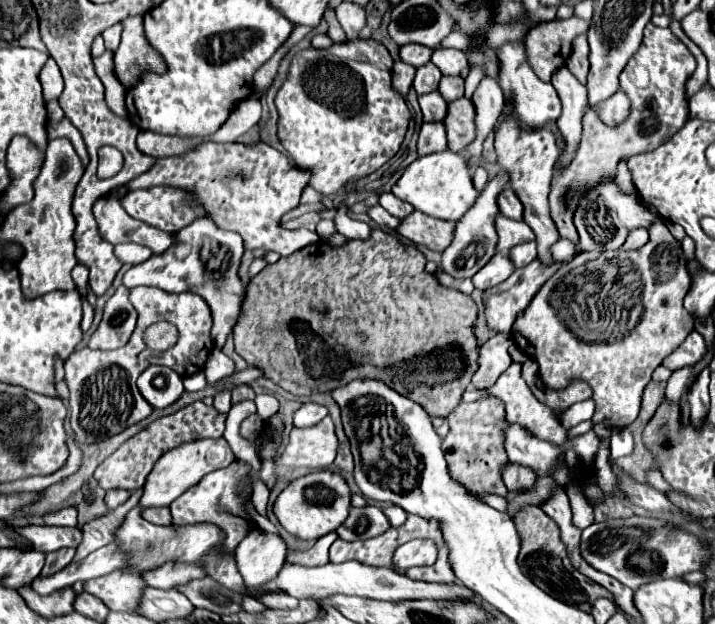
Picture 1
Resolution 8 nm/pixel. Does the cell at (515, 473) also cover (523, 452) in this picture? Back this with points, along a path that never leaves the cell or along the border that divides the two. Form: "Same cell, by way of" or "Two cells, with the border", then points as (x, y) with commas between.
Two cells, with the border (509, 460), (531, 467), (538, 477)

